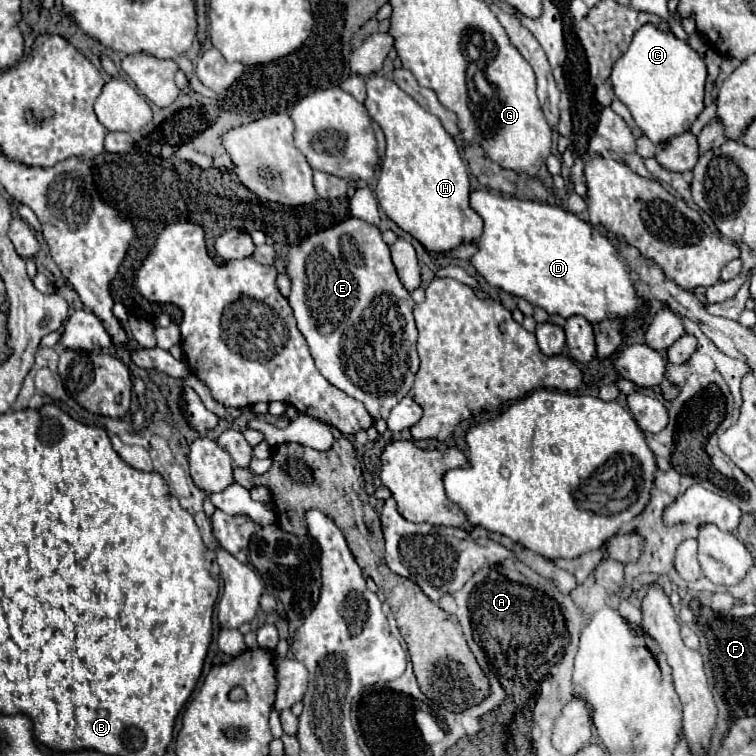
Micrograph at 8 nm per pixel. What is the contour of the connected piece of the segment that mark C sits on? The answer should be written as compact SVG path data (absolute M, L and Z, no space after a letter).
M649 23L635 33L627 53L615 63L611 83L615 95L629 107L641 131L655 145L663 145L667 137L689 131L693 121L701 115L705 77L705 61L687 41L679 41L671 31L663 33Z

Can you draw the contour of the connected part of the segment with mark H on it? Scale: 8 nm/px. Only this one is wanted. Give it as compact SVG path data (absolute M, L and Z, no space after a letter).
M371 75L367 79L367 99L365 107L373 121L377 121L385 133L387 139L387 153L385 161L381 165L379 181L377 181L377 199L385 215L403 231L407 231L411 237L415 237L429 253L451 253L453 249L473 243L475 237L481 237L483 233L483 219L467 205L467 197L471 193L469 183L469 171L459 155L459 147L455 145L455 139L443 129L441 121L425 111L415 99L411 99L403 89L399 89L393 81Z

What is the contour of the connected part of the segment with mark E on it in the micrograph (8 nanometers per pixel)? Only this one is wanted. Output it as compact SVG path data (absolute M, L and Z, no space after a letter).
M355 217L343 221L343 223L327 229L327 231L319 231L319 233L311 235L309 239L305 239L299 245L289 249L289 255L287 255L287 273L289 273L291 285L293 285L291 295L289 295L289 303L293 307L293 313L295 313L295 319L297 319L297 327L305 335L307 343L309 343L311 355L313 355L315 365L321 371L321 375L329 383L333 383L337 389L341 389L347 395L363 401L373 419L387 419L389 411L411 391L415 373L419 371L419 355L417 355L417 327L415 327L415 321L413 321L413 307L415 307L415 303L413 303L409 291L401 285L401 281L397 277L397 271L395 271L395 267L391 263L391 257L389 257L389 247L381 239L381 231L377 227L361 221L361 219L355 219Z

